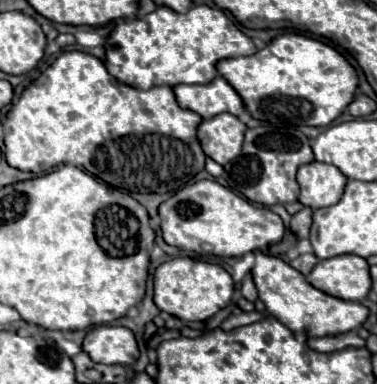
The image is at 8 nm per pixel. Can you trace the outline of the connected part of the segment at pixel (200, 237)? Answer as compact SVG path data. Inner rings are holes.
M199 180L177 190L159 206L159 218L163 240L169 246L197 254L241 256L253 250L267 250L267 246L279 242L285 232L285 226L275 212L243 200L215 180Z

